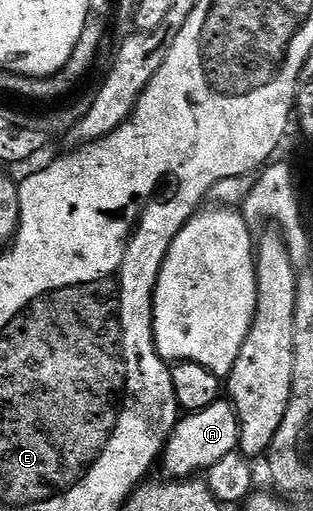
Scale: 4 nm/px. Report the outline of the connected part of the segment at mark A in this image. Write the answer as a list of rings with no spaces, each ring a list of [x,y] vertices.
[[[218,398],[211,406],[198,412],[188,413],[184,418],[178,419],[163,448],[166,472],[164,475],[169,478],[196,477],[200,468],[201,471],[207,470],[215,466],[219,458],[234,455],[238,451],[238,436],[237,414],[233,411],[233,406],[228,399]]]

